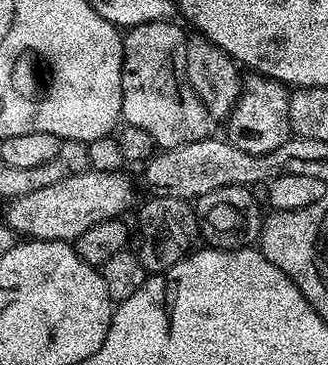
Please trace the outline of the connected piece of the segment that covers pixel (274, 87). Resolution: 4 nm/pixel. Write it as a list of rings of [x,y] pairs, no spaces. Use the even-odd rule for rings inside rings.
[[[251,75],[242,82],[242,92],[236,99],[231,114],[225,121],[226,140],[236,145],[254,157],[260,157],[267,152],[281,147],[292,136],[289,123],[289,96],[288,86],[281,81],[274,81],[271,77]]]

